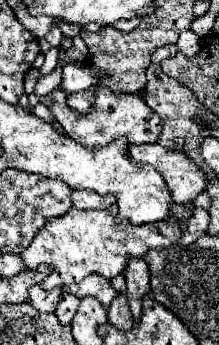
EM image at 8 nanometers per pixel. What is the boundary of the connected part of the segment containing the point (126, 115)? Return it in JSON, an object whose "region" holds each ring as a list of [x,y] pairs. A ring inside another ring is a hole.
{"region":[[[55,89],[47,97],[41,97],[41,103],[45,103],[53,111],[55,119],[61,123],[65,133],[69,137],[73,137],[75,141],[79,141],[81,145],[103,147],[119,135],[125,135],[129,139],[129,143],[151,143],[151,141],[157,141],[157,137],[161,133],[161,119],[137,95],[121,95],[121,93],[113,93],[109,89],[99,89],[95,93],[95,105],[93,105],[91,113],[87,113],[87,115],[71,113],[71,109],[65,103],[65,97],[67,97],[65,91]]]}

